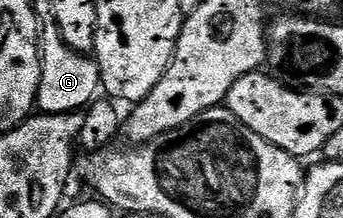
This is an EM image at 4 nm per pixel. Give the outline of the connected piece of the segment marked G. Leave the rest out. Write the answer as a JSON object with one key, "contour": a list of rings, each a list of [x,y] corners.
{"contour":[[[51,16],[40,24],[40,83],[36,110],[42,114],[75,114],[97,101],[101,93],[100,67],[89,55],[79,54],[58,32],[58,24]]]}

